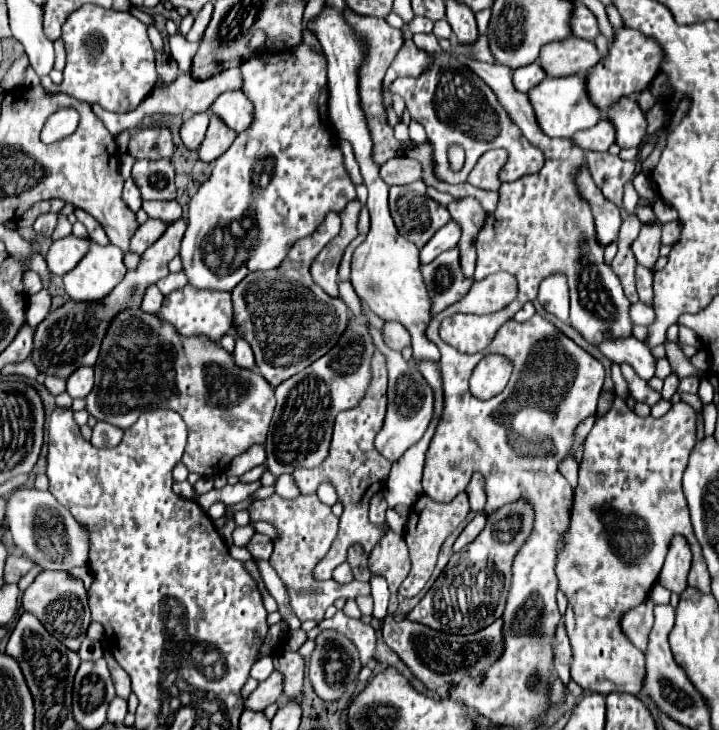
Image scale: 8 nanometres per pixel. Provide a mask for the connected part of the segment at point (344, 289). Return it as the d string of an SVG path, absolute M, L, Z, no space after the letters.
M345 280L345 282L339 282L339 298L349 306L349 310L353 312L353 314L361 314L361 304L359 304L359 296L355 294L355 290L353 290L353 286L349 284L349 280Z

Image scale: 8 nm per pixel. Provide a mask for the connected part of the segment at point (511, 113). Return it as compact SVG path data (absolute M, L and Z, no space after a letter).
M473 58L463 62L475 72L499 98L507 116L517 124L523 136L545 154L545 166L539 174L523 176L515 182L505 182L499 188L499 202L477 234L477 268L475 280L483 280L495 272L509 272L519 282L519 296L499 312L493 314L453 314L441 322L441 338L449 346L475 354L483 352L495 336L495 330L513 318L525 304L537 298L539 284L551 274L565 274L571 292L571 324L591 344L603 338L619 338L631 334L633 322L629 318L629 300L623 294L619 276L603 258L603 244L597 240L593 212L587 200L579 196L577 174L585 166L585 152L569 138L550 138L543 134L535 118L527 94L515 90L511 68L503 64L485 64Z

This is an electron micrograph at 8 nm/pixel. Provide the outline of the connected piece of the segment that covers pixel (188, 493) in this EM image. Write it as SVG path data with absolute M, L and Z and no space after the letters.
M179 482L179 484L173 484L173 492L187 498L187 500L197 500L197 494L193 490L193 486L189 482Z

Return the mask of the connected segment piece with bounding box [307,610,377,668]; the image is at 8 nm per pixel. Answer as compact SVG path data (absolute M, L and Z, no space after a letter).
M339 610L331 620L323 620L315 628L307 632L307 638L314 640L321 633L321 630L337 630L337 632L345 634L347 638L351 638L357 644L359 652L361 652L363 666L373 668L373 654L375 654L377 636L375 636L375 630L369 624L363 624L361 620L347 618L343 614L343 610Z

